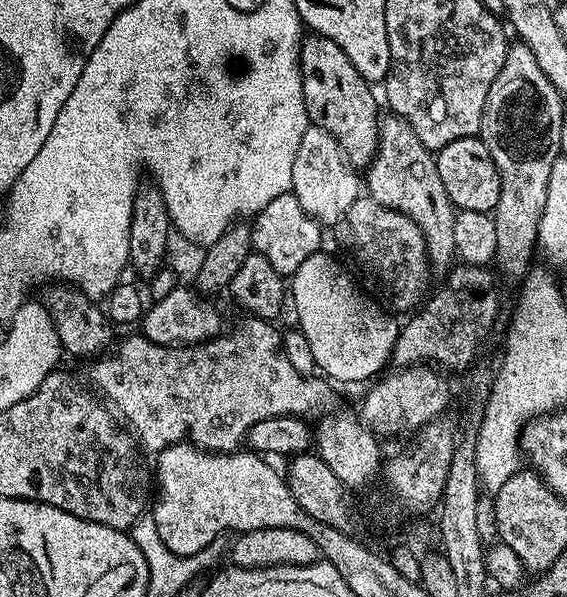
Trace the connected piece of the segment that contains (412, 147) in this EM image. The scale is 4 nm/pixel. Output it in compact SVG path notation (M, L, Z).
M388 113L379 123L379 147L365 170L365 190L377 204L409 216L421 228L432 267L450 267L456 261L453 224L457 211L449 200L449 192L441 185L441 176L437 176L435 154L417 140L417 132L396 114Z

